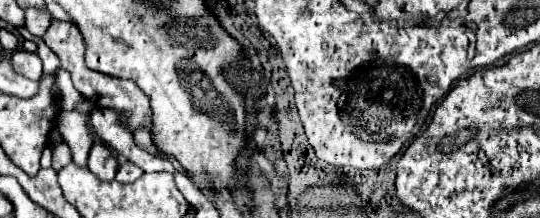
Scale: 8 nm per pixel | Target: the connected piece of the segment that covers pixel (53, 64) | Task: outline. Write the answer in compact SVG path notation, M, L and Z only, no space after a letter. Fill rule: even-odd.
M22 29L20 35L22 35L25 40L31 40L37 44L37 53L40 55L40 59L44 61L44 75L42 75L42 79L44 79L44 77L54 77L54 81L56 81L56 79L58 79L58 69L60 69L60 59L52 53L52 49L48 49L48 45L44 45L42 39L30 35L26 29Z

